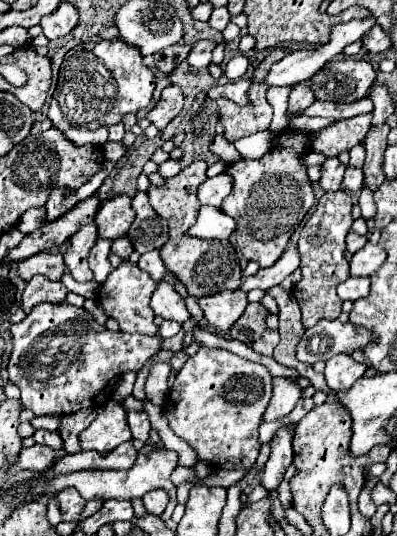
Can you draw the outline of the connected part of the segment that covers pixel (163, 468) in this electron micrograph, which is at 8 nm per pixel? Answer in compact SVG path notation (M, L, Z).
M143 446L139 450L137 462L131 470L105 470L105 472L73 472L67 476L59 476L55 480L51 480L49 484L41 484L37 482L33 488L35 492L43 492L45 496L55 496L61 488L65 486L73 486L81 492L81 496L85 500L93 500L93 498L115 498L115 500L133 500L133 498L143 498L149 490L153 488L165 488L169 492L169 504L165 512L160 516L161 519L170 519L177 500L175 500L175 486L169 480L169 474L173 472L173 468L177 466L177 454L165 448L155 448L155 446Z

